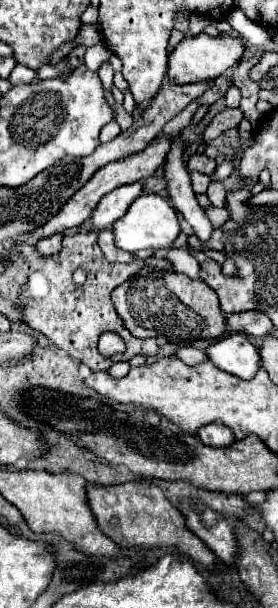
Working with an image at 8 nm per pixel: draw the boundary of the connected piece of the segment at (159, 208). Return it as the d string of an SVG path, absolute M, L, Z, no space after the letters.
M142 194L134 204L130 204L128 214L122 216L118 222L114 222L114 238L116 244L126 252L138 252L138 250L172 250L176 238L180 236L180 222L174 206L168 202L168 198L160 194Z

